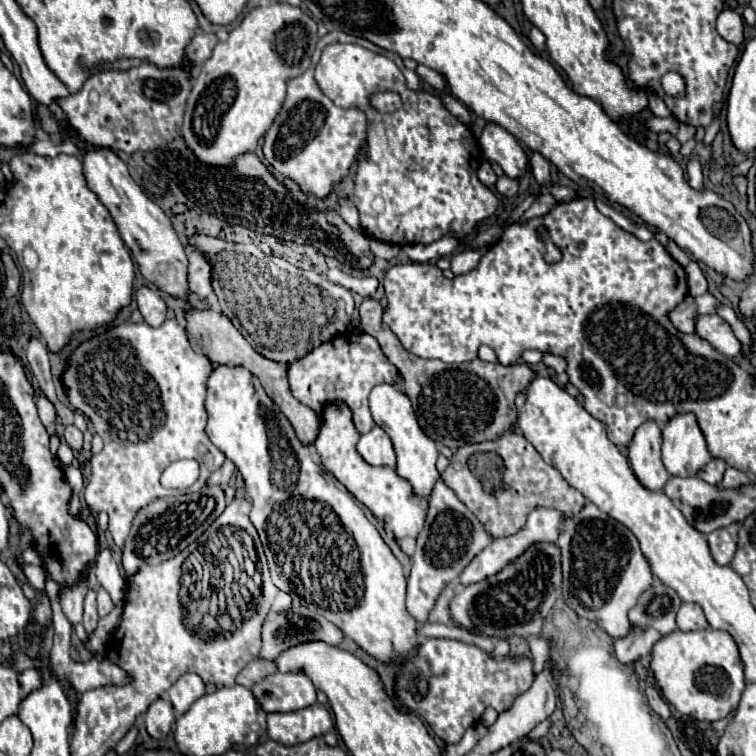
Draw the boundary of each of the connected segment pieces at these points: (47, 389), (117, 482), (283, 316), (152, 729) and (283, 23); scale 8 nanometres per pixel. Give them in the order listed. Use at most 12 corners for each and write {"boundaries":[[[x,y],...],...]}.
{"boundaries":[[[31,339],[27,361],[43,395],[55,403],[47,349]],[[177,319],[83,341],[59,381],[105,443],[83,499],[119,547],[205,435],[213,363]],[[189,243],[223,315],[291,363],[343,333],[351,291],[255,245]],[[157,699],[145,713],[147,733],[165,739],[175,721],[171,701]],[[253,9],[201,65],[181,137],[209,167],[255,151],[317,23]]]}

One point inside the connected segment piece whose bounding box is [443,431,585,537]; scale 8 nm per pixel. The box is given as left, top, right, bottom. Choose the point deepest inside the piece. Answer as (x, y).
(501, 482)

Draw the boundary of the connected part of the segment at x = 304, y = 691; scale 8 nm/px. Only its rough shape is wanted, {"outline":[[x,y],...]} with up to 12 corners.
{"outline":[[273,673],[251,685],[267,713],[315,705],[305,673]]}

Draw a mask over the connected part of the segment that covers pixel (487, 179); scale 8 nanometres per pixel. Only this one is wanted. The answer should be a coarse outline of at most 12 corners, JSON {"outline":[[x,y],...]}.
{"outline":[[489,163],[479,167],[479,179],[487,187],[495,185],[497,175]]}

